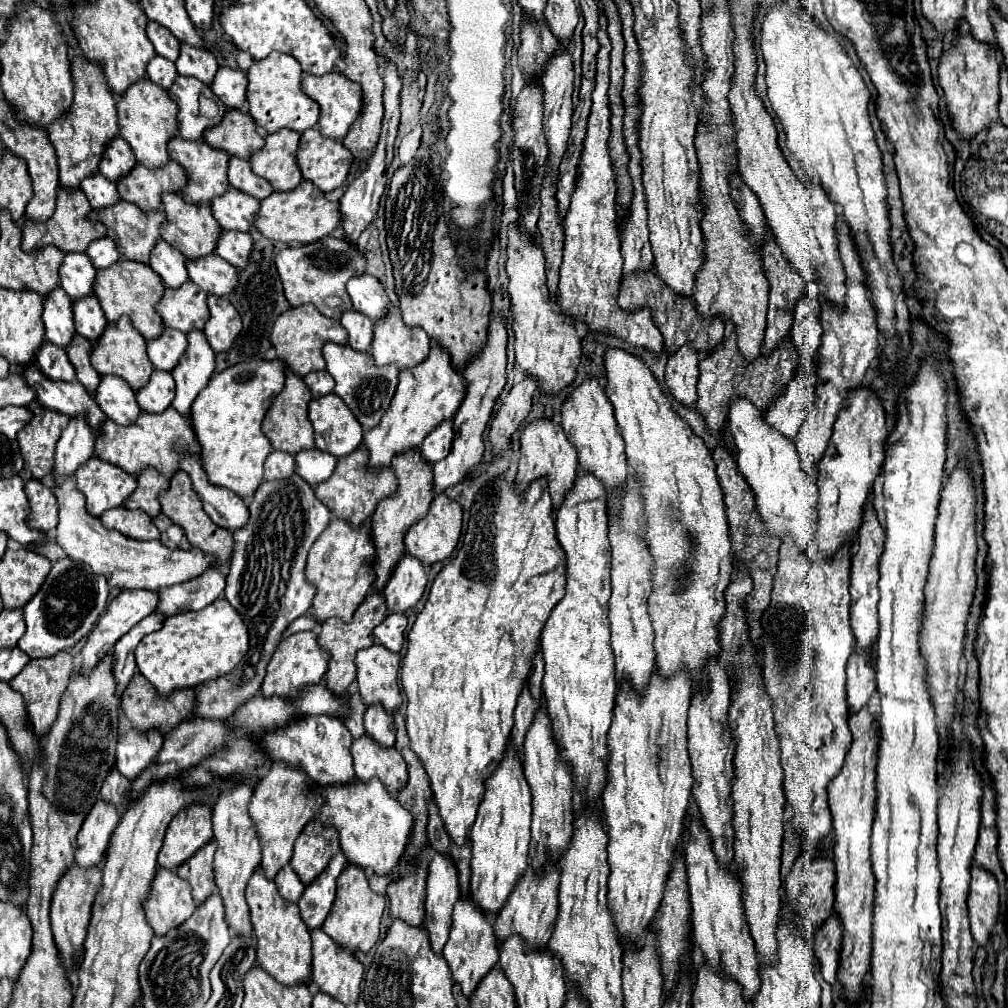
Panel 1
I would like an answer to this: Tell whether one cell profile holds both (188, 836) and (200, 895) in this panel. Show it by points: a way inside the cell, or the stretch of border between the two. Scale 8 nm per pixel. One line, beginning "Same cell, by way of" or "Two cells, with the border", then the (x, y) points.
Two cells, with the border (176, 872), (176, 870), (187, 859), (190, 859), (201, 847), (203, 847), (203, 845), (206, 845), (209, 841), (211, 841), (211, 839), (214, 839)

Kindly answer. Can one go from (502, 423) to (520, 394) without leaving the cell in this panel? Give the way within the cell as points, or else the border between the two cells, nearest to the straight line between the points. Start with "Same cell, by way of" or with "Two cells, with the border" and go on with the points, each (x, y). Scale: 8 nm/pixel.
Same cell, by way of (503, 417)

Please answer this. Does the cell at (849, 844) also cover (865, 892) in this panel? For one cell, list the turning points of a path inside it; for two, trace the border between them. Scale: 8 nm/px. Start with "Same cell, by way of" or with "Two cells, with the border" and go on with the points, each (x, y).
Same cell, by way of (857, 867)

